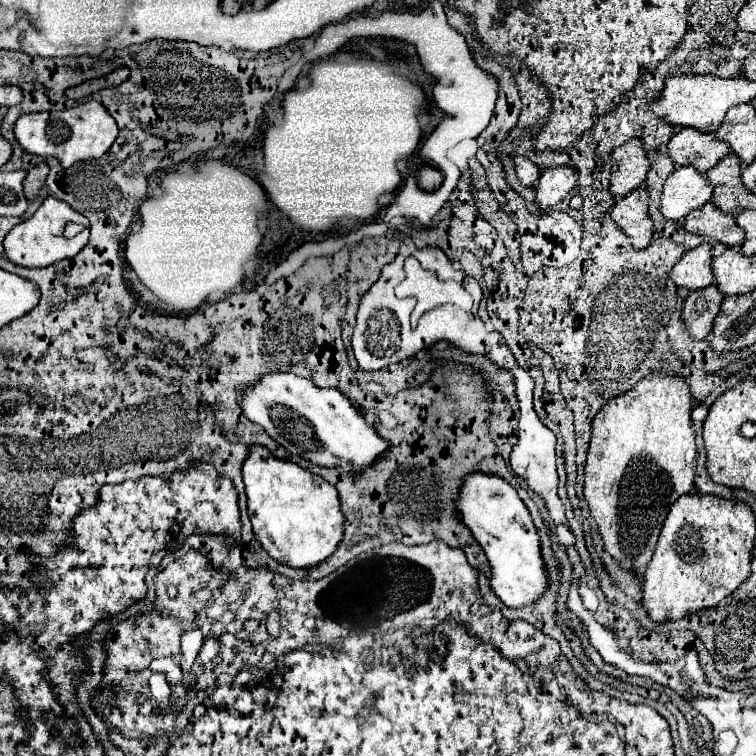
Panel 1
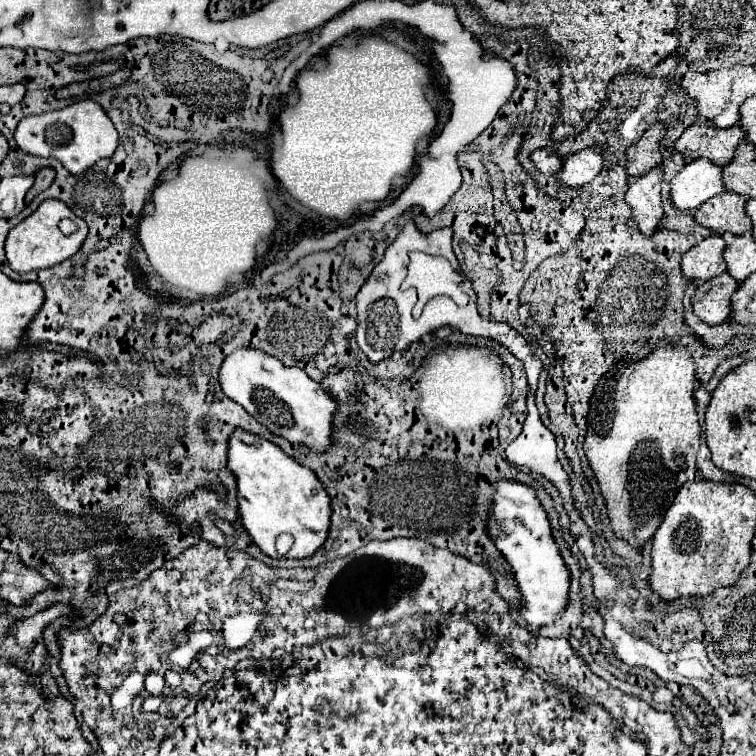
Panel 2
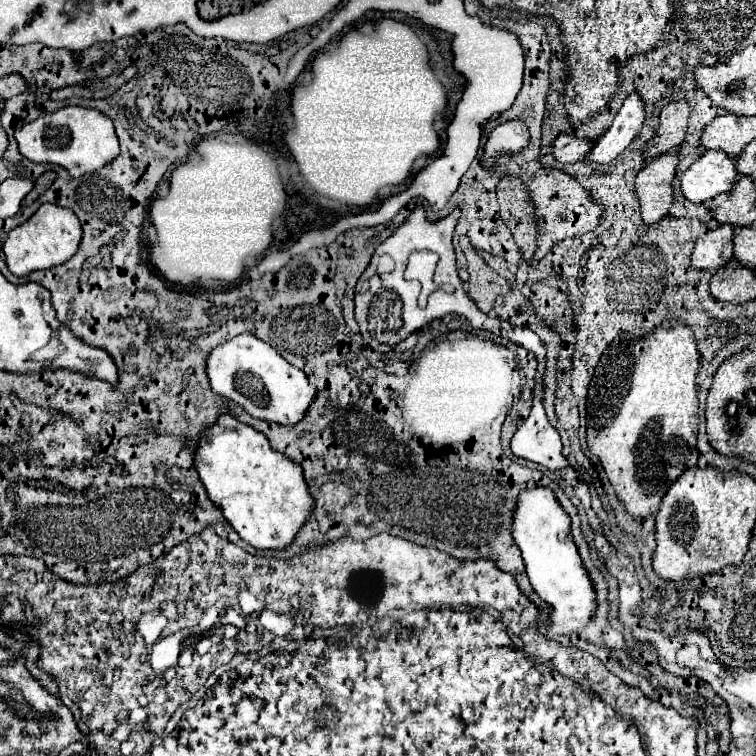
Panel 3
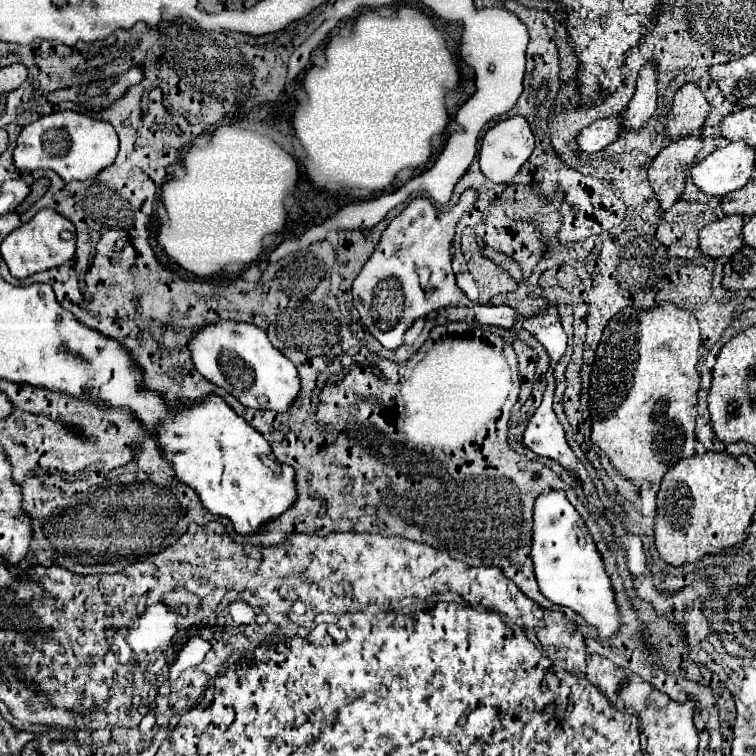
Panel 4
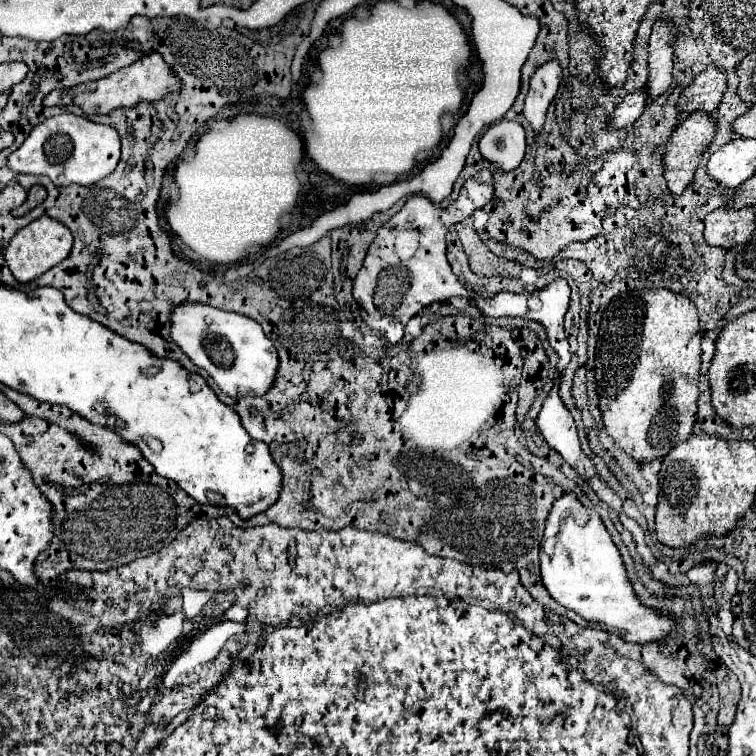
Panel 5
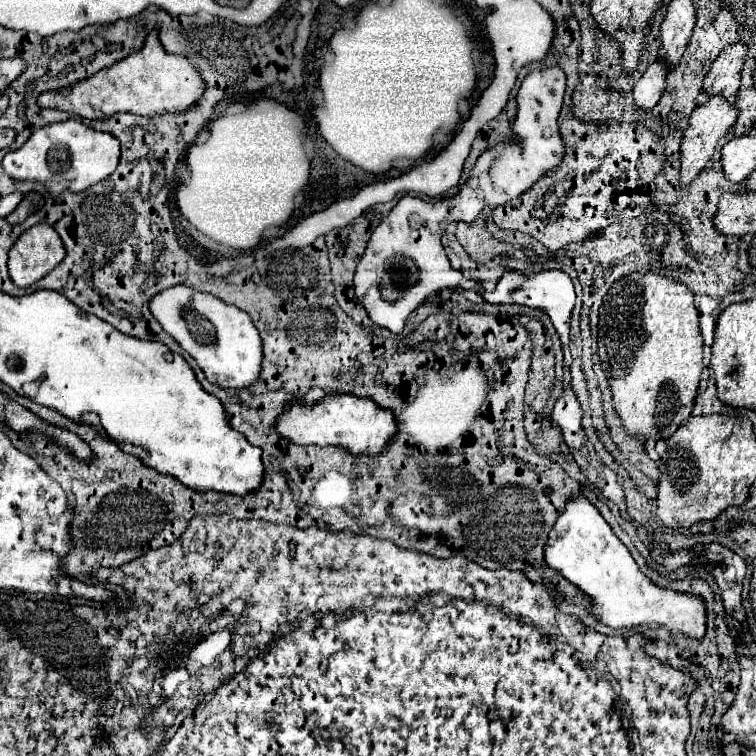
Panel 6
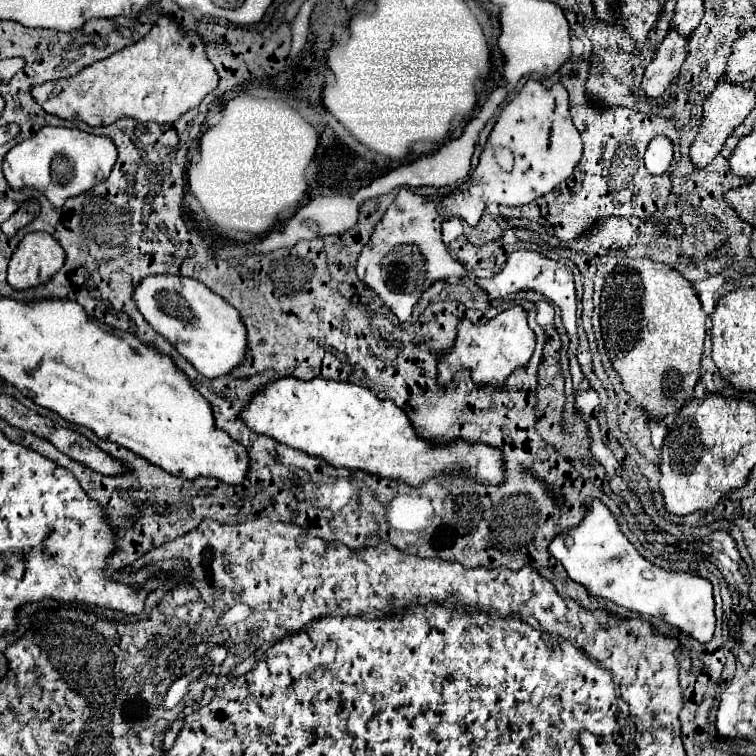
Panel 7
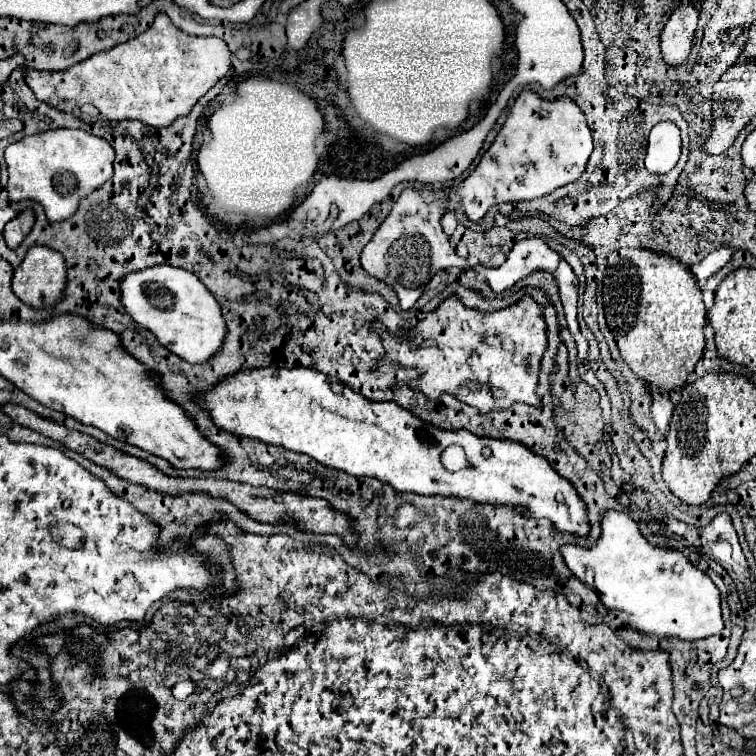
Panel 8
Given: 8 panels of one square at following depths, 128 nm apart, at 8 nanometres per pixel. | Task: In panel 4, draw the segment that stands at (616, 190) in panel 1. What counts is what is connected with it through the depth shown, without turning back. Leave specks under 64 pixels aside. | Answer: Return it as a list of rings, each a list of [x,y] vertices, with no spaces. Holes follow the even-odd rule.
[[[696,84],[682,86],[672,100],[672,110],[668,114],[664,132],[666,138],[698,134],[708,116],[708,110],[710,104],[706,102]]]

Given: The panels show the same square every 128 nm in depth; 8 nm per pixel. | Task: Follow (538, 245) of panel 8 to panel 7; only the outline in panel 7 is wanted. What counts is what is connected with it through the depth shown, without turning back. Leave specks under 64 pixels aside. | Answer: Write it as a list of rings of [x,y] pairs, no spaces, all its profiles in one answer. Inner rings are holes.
[[[518,250],[512,252],[504,270],[500,274],[494,276],[494,298],[504,298],[508,294],[516,294],[522,290],[532,290],[542,294],[544,298],[548,298],[550,302],[554,302],[560,310],[562,310],[562,324],[570,336],[570,346],[568,346],[568,360],[570,360],[570,374],[572,374],[572,382],[574,382],[574,394],[576,394],[576,408],[582,416],[582,410],[598,410],[598,394],[588,386],[588,382],[582,382],[582,390],[578,392],[578,374],[580,366],[576,360],[576,348],[578,348],[578,336],[576,336],[576,292],[574,292],[574,278],[572,278],[572,270],[564,264],[558,264],[554,260],[548,260],[536,252],[528,252],[528,250]]]

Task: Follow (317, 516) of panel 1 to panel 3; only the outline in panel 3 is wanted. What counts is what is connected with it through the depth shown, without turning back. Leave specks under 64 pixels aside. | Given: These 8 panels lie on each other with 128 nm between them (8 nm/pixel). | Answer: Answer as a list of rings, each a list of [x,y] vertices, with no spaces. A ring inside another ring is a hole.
[[[224,414],[214,424],[214,434],[204,434],[196,452],[196,470],[210,500],[222,510],[244,542],[258,550],[284,550],[312,516],[314,500],[304,480],[304,470],[288,456],[272,450],[266,436],[252,426]]]

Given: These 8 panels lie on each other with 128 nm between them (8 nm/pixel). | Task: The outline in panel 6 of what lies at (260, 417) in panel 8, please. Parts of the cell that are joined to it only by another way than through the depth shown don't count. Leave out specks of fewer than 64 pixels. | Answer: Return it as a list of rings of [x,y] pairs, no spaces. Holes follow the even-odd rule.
[[[332,394],[324,400],[308,406],[292,402],[290,408],[278,418],[276,430],[294,444],[316,446],[342,446],[352,454],[380,454],[396,432],[396,420],[390,410],[382,410],[372,400]]]

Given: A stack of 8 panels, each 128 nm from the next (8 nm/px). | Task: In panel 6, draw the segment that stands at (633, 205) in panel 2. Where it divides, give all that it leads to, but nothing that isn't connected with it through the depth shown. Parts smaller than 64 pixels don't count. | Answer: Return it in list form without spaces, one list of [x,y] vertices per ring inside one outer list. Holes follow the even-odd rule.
[[[712,96],[704,104],[696,106],[696,110],[688,120],[688,128],[684,130],[684,138],[680,144],[680,182],[682,184],[690,184],[704,170],[704,166],[714,154],[718,140],[728,132],[728,128],[732,128],[732,122],[736,118],[738,118],[736,108],[722,96]]]

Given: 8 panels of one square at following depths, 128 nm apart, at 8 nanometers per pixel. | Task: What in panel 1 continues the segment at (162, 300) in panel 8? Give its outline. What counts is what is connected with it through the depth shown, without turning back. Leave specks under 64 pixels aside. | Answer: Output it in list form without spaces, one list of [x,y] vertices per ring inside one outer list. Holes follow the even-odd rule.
[[[292,372],[266,374],[240,398],[246,418],[260,424],[280,446],[316,466],[340,468],[348,474],[370,468],[390,446],[364,420],[348,396],[334,388],[318,388]]]

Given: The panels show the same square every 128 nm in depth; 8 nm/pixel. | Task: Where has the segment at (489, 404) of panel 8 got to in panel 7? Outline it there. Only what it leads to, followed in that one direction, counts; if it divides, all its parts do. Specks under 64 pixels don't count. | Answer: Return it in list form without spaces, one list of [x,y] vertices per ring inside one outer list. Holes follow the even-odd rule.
[[[512,306],[504,312],[500,312],[496,318],[492,318],[484,326],[470,324],[468,320],[462,320],[458,324],[458,338],[454,342],[454,350],[440,358],[438,362],[438,382],[444,386],[452,382],[452,376],[460,368],[472,370],[472,380],[476,384],[496,384],[502,386],[504,380],[520,366],[526,366],[534,352],[534,332],[528,328],[526,312],[520,306]]]

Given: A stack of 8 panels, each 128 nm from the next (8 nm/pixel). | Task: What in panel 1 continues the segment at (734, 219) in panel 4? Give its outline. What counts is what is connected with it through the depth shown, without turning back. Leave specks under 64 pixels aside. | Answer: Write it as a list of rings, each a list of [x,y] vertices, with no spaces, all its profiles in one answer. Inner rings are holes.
[[[700,244],[698,248],[684,252],[684,256],[670,270],[670,278],[674,280],[676,288],[688,290],[708,288],[710,284],[714,284],[710,262],[712,262],[710,244]]]

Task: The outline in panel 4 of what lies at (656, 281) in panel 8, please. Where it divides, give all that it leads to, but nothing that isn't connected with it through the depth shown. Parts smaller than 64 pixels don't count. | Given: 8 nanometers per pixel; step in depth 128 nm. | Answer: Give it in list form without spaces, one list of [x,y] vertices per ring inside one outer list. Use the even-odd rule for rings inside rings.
[[[670,302],[648,312],[626,308],[608,322],[602,334],[590,374],[590,438],[606,454],[618,474],[630,480],[638,490],[658,486],[676,460],[694,456],[696,392],[700,384],[696,364],[700,360],[700,344],[700,326],[694,314]]]

